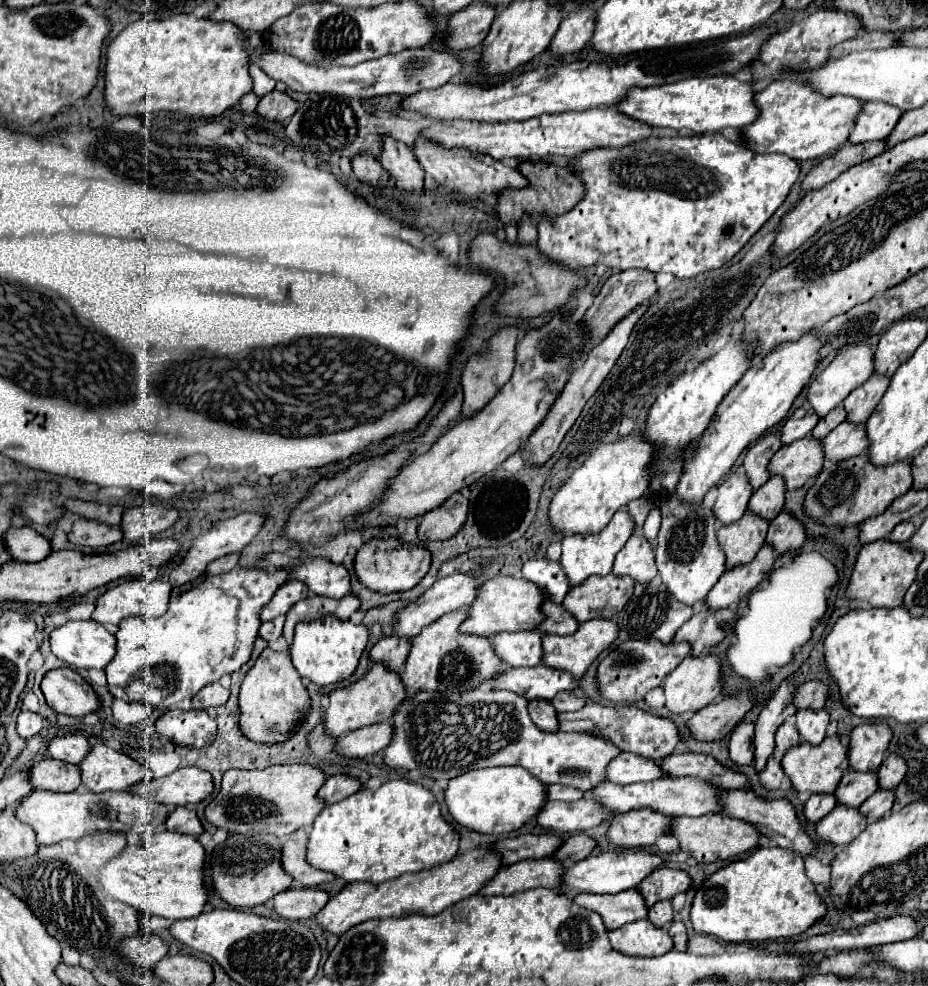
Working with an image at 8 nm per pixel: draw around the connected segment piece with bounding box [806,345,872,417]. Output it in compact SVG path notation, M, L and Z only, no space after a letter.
M852 345L848 349L842 349L830 361L830 365L820 375L816 375L816 379L808 385L806 401L818 417L824 417L834 407L838 407L856 387L860 387L870 375L872 375L872 349L868 345Z

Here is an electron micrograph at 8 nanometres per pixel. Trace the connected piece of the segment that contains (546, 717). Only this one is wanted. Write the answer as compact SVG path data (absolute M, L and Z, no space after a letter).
M544 699L530 701L528 711L530 711L530 717L532 717L532 721L536 723L538 729L542 729L542 731L558 731L556 711L554 711L550 701L544 701Z

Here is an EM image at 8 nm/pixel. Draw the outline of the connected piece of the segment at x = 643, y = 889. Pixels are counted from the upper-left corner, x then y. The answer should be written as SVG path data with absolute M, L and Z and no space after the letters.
M658 867L636 889L644 895L646 907L652 907L660 899L672 899L676 893L684 893L690 887L690 877L682 869Z

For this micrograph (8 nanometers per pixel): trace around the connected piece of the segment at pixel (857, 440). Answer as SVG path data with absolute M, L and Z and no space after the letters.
M848 421L832 429L826 439L822 439L824 457L830 461L844 461L856 457L864 451L868 439L864 439L864 425L852 425Z

